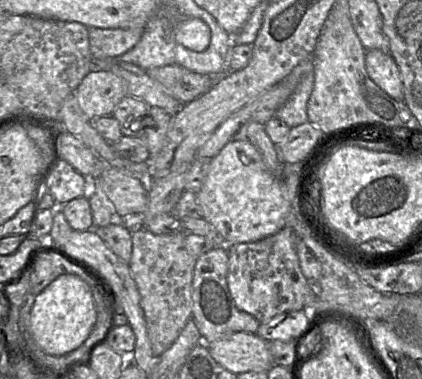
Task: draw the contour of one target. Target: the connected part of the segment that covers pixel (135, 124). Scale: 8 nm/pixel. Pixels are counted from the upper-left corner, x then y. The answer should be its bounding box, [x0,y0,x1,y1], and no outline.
[112,96,149,137]

